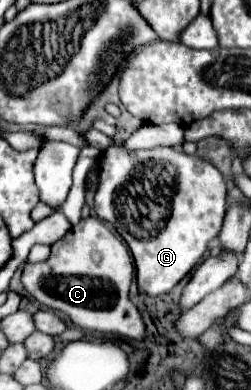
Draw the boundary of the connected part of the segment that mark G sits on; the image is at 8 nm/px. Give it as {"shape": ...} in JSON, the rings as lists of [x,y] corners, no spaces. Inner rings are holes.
{"shape":[[[121,145],[107,149],[99,159],[99,187],[95,193],[95,213],[111,223],[127,241],[135,267],[137,285],[147,295],[169,293],[205,255],[209,241],[217,237],[227,209],[227,185],[223,175],[209,161],[185,155],[181,149],[155,147],[147,151],[125,153]],[[135,167],[147,167],[133,177]]]}

